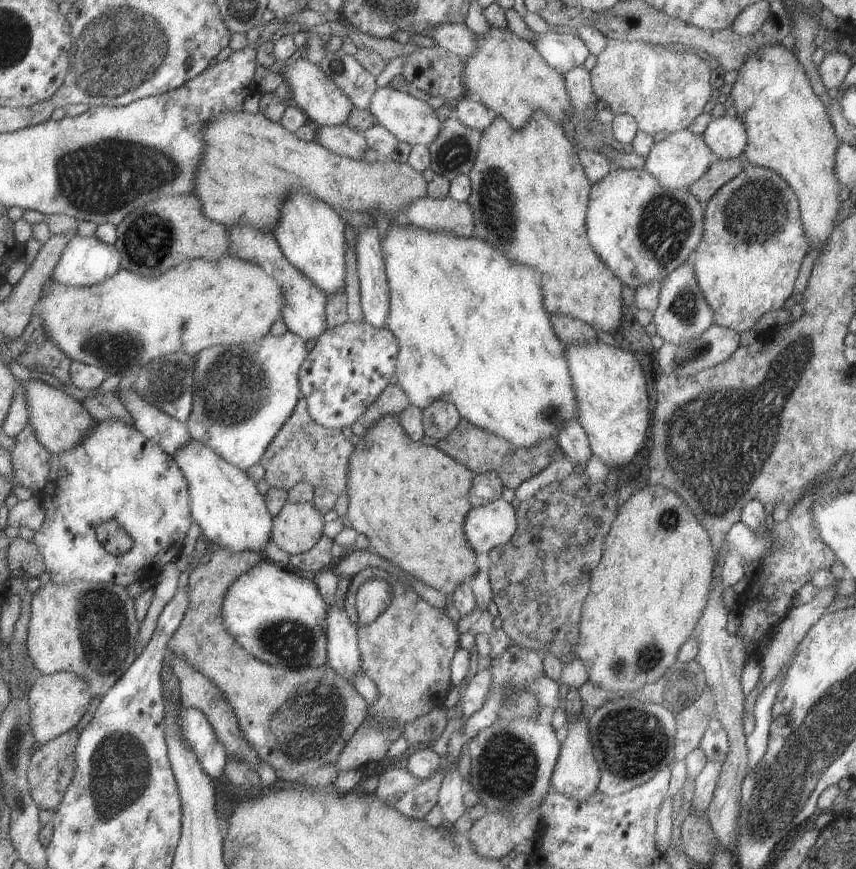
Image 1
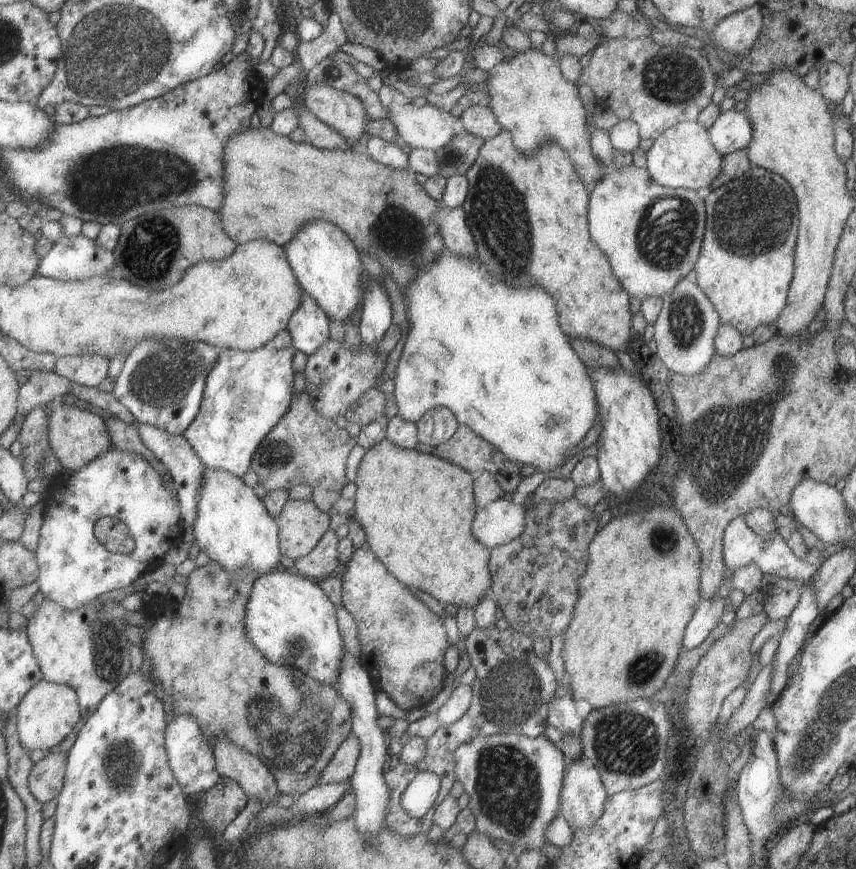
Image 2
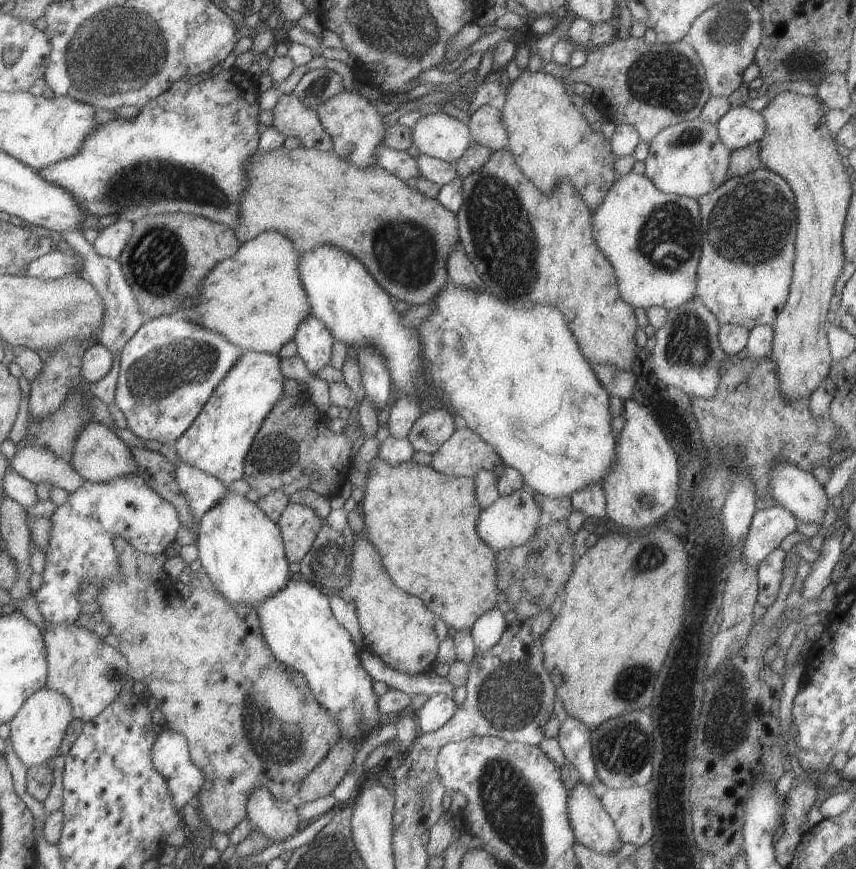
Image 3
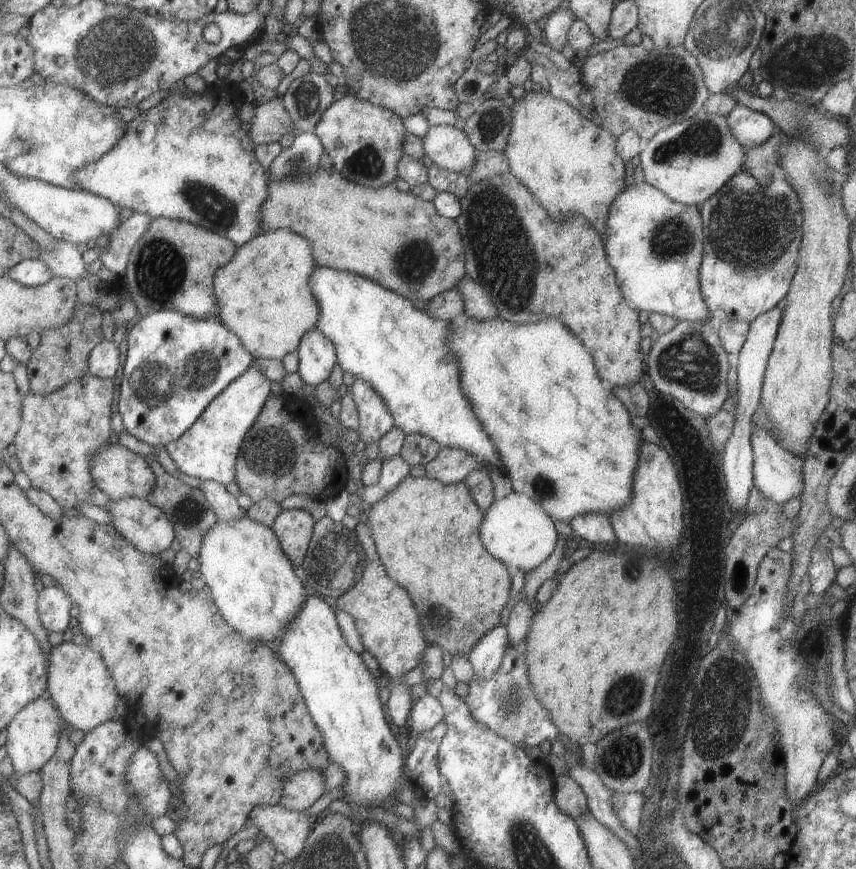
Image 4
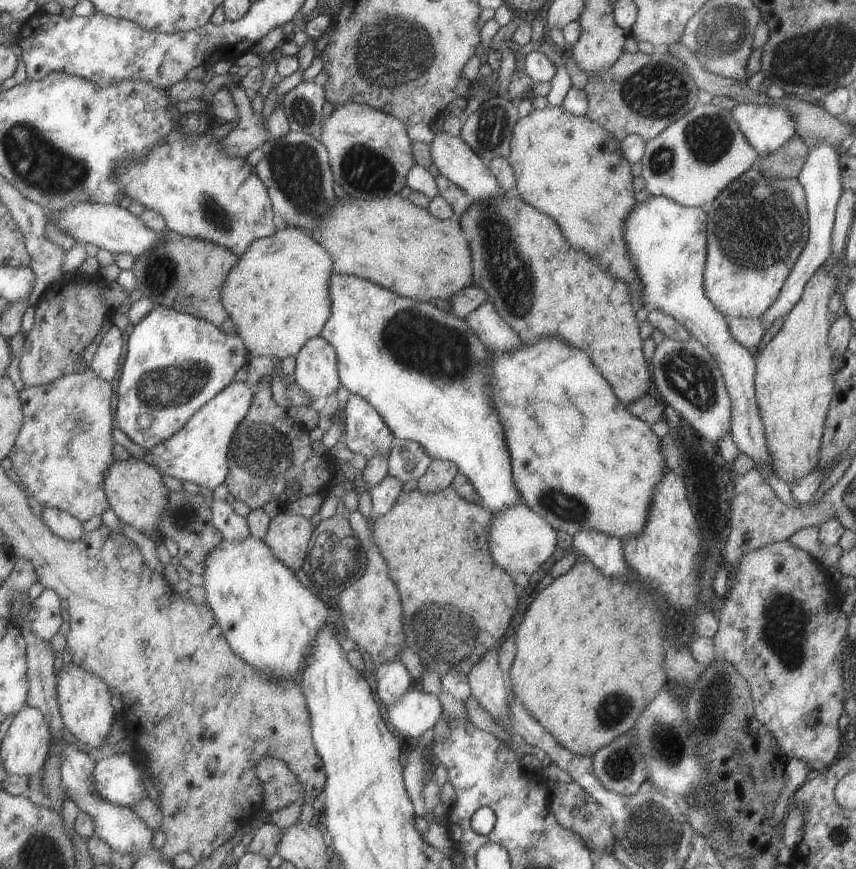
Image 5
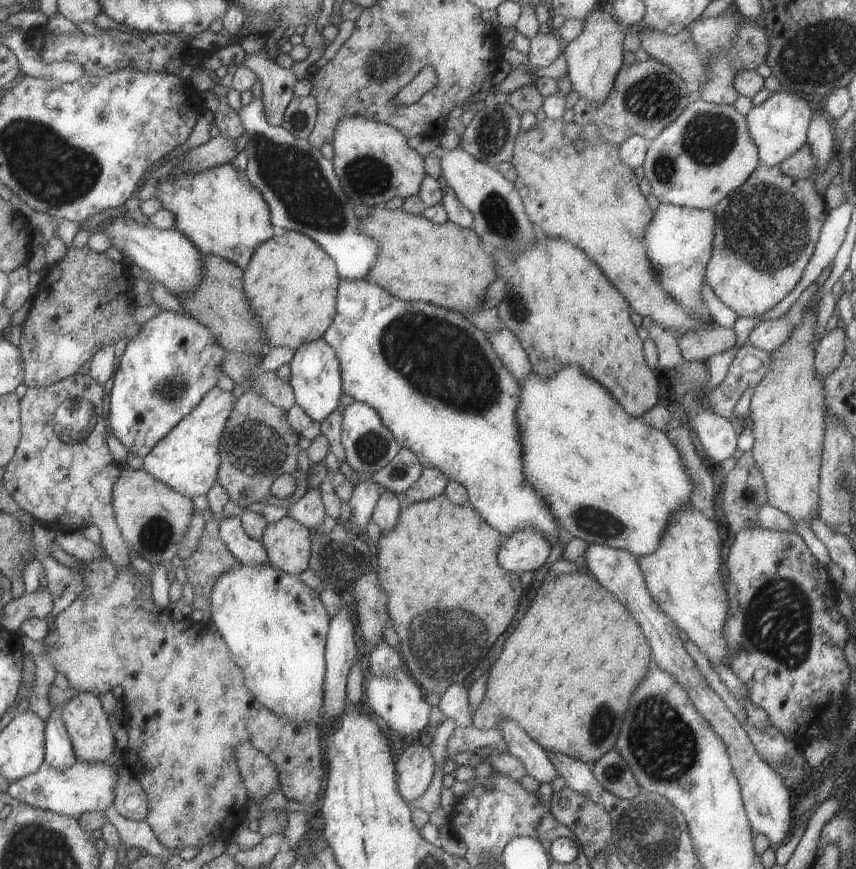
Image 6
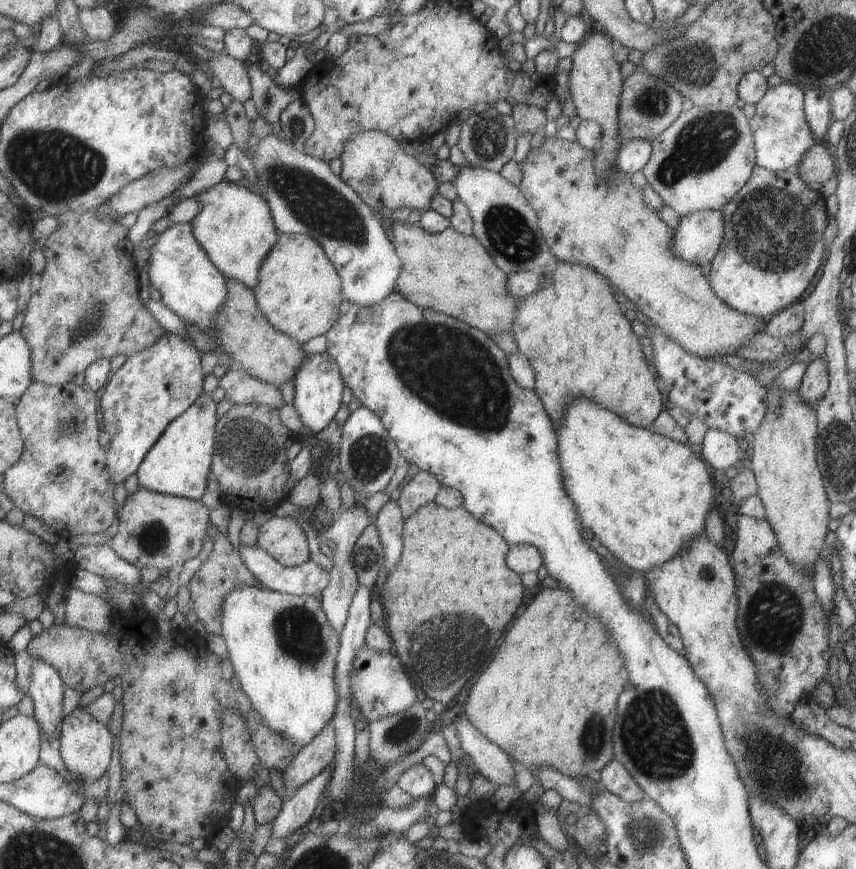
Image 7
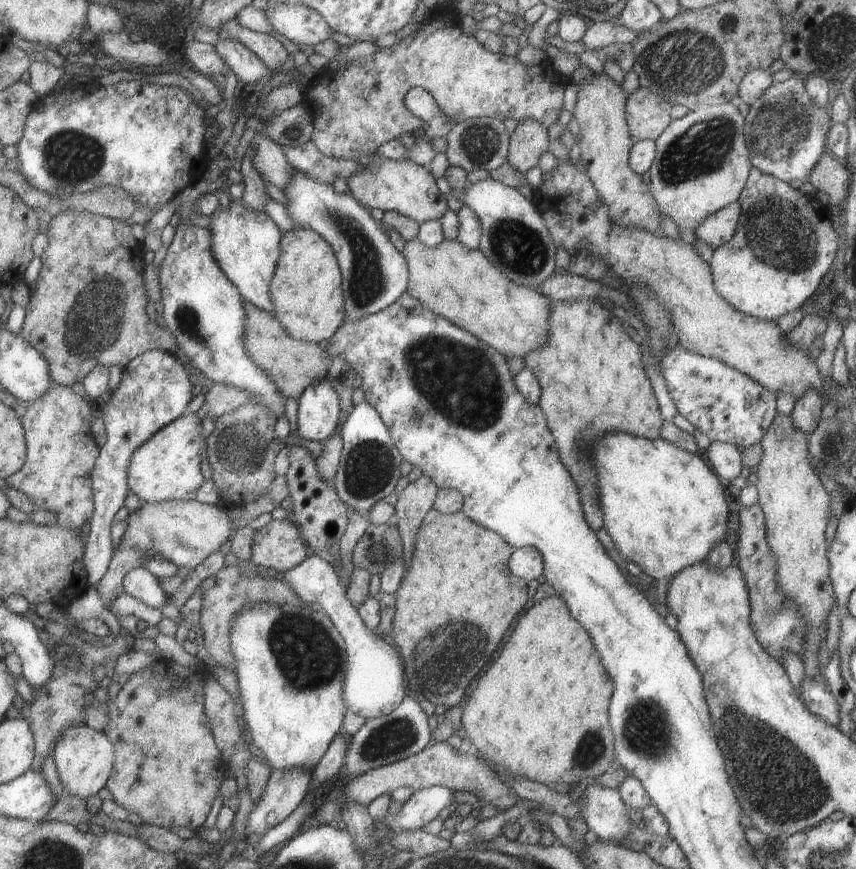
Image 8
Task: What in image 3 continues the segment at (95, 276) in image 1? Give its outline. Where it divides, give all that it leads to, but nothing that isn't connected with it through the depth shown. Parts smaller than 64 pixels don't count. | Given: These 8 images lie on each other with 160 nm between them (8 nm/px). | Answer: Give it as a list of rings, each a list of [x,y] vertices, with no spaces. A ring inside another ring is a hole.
[[[52,248],[47,254],[32,260],[26,268],[26,275],[43,280],[55,280],[83,272],[83,257],[73,249],[61,252]]]

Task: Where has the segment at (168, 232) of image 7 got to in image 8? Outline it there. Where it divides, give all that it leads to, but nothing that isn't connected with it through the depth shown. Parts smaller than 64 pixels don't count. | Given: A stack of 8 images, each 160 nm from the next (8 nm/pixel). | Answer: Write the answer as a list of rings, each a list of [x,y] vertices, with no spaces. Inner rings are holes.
[[[180,223],[174,228],[171,242],[161,265],[158,266],[158,285],[161,290],[163,327],[174,336],[178,349],[188,358],[191,367],[197,368],[207,379],[207,384],[223,383],[242,388],[252,402],[261,403],[275,415],[283,415],[285,397],[276,392],[271,380],[251,362],[242,345],[244,337],[244,302],[237,287],[222,273],[210,251],[210,232],[207,228]]]

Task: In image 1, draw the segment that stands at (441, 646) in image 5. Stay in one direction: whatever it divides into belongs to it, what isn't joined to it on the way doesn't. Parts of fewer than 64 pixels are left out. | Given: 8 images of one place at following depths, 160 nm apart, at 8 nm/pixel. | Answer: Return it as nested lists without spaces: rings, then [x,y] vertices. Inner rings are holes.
[[[383,415],[378,418],[369,428],[366,429],[361,442],[358,441],[353,447],[348,458],[347,474],[346,474],[346,494],[347,494],[347,512],[343,519],[344,523],[349,527],[353,527],[358,533],[364,534],[368,538],[368,548],[371,548],[375,554],[389,561],[393,566],[399,568],[403,572],[407,572],[420,580],[423,584],[431,586],[441,592],[441,594],[451,594],[453,589],[461,582],[471,579],[477,568],[475,567],[475,553],[471,550],[469,543],[465,540],[463,534],[463,519],[467,511],[472,507],[468,499],[468,490],[474,477],[474,472],[470,471],[456,460],[451,460],[448,454],[445,454],[435,445],[425,445],[421,441],[414,441],[408,437],[408,434],[400,427],[398,418],[393,415]]]

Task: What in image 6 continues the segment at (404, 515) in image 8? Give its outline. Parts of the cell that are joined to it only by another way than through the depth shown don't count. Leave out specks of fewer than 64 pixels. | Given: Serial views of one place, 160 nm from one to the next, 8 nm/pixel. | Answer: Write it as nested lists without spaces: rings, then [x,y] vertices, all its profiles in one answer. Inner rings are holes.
[[[425,467],[421,471],[419,478],[407,489],[404,504],[426,501],[434,496],[440,495],[448,478],[436,468]]]

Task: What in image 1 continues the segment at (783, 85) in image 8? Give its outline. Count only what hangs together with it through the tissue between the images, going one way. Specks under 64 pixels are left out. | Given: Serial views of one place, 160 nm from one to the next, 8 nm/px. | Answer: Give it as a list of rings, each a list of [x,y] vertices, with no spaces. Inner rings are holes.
[[[726,115],[711,119],[700,135],[715,159],[739,157],[746,145],[743,123]]]

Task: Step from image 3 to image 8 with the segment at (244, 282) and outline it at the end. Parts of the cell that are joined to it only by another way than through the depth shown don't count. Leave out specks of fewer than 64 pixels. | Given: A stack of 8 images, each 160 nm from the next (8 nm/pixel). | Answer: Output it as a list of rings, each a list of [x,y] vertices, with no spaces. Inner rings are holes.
[[[304,228],[282,233],[279,258],[269,281],[268,293],[274,317],[291,338],[318,343],[335,332],[345,319],[341,281],[335,255],[319,233]]]

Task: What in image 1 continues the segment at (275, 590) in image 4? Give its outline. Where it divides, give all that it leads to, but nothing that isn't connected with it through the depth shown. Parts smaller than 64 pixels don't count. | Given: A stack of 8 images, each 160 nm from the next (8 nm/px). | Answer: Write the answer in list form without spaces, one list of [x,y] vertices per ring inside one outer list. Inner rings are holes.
[[[193,439],[178,448],[172,459],[185,477],[190,513],[201,530],[201,539],[207,540],[212,549],[223,547],[233,552],[257,552],[265,546],[270,540],[272,516],[255,487],[255,481],[245,471]]]

